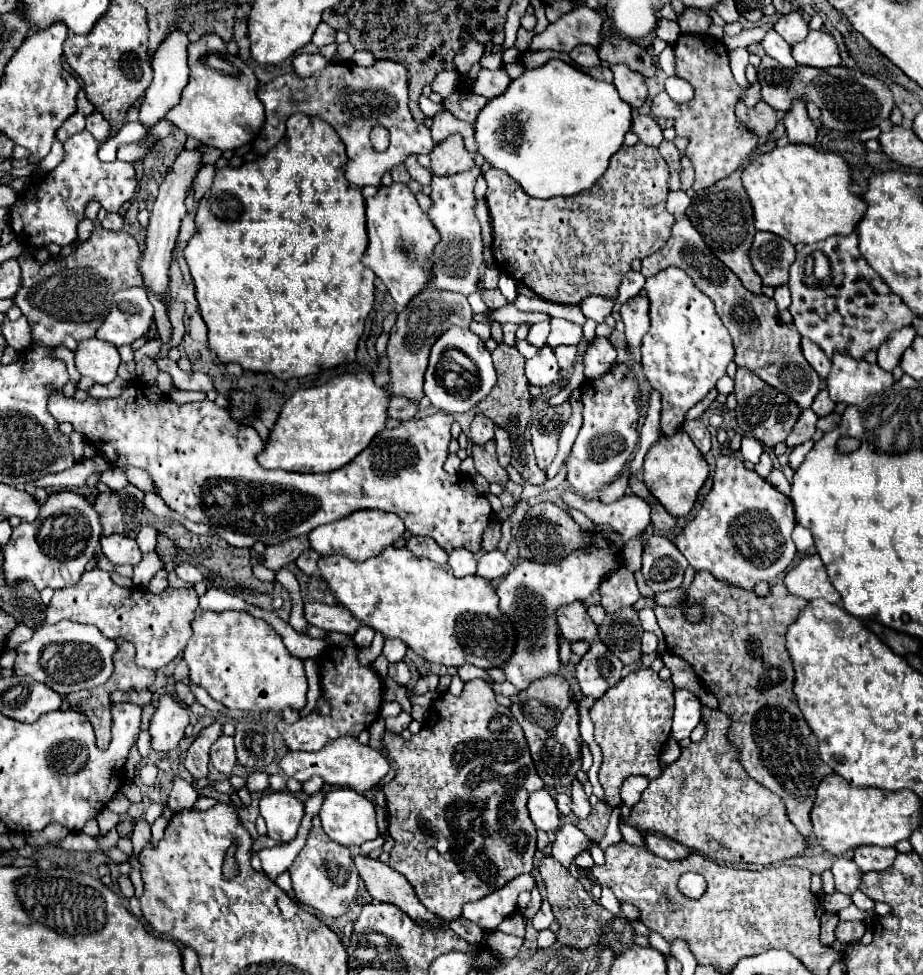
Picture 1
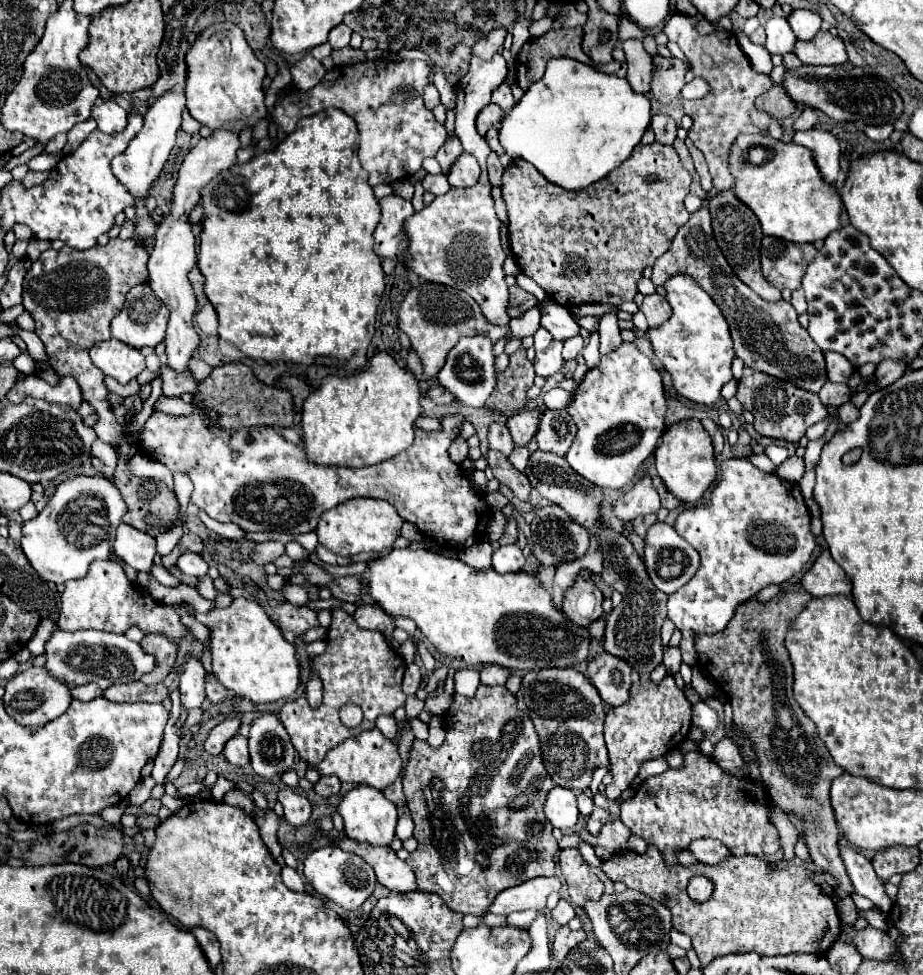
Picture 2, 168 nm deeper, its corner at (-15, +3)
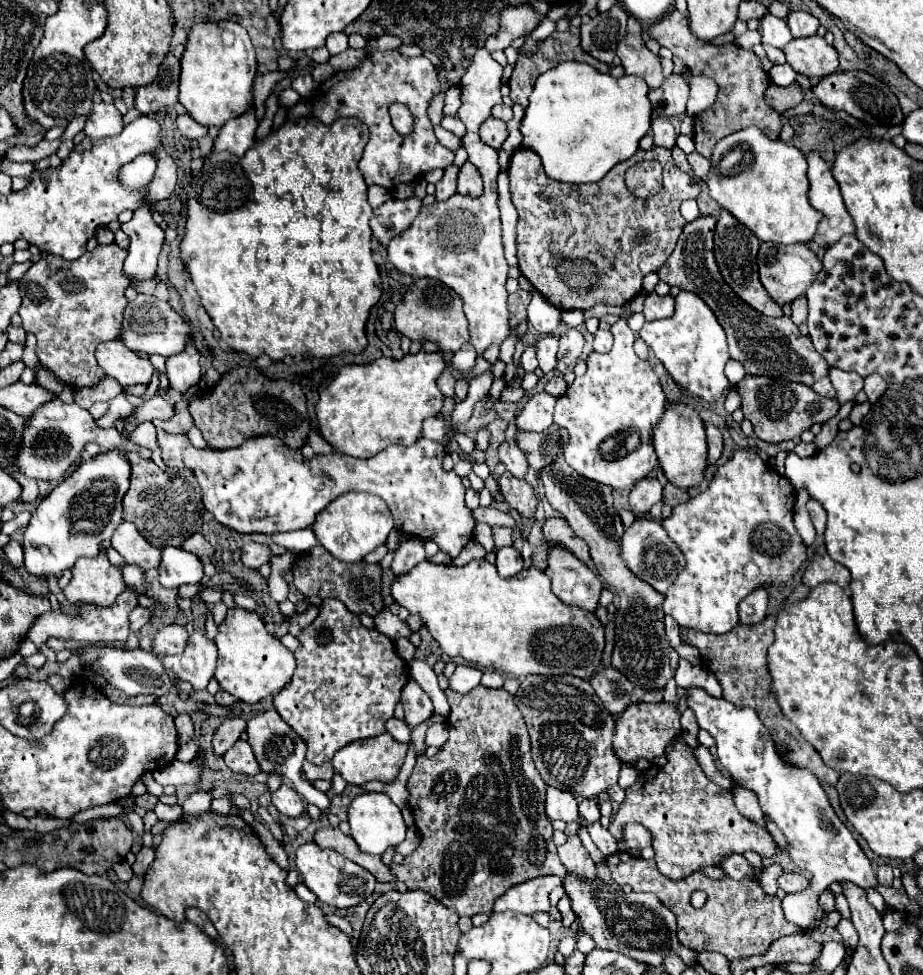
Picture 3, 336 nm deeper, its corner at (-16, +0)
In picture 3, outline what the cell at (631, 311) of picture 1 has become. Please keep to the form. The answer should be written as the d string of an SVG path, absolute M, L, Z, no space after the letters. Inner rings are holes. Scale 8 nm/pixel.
M656 292L648 294L644 300L644 316L646 320L660 320L674 314L674 298L658 296Z

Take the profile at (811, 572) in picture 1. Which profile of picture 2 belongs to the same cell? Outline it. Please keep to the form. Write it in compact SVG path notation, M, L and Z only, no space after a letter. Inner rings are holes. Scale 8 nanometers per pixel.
M825 549L813 567L801 577L801 585L813 597L825 595L851 595L851 581L845 571L831 559L831 553Z

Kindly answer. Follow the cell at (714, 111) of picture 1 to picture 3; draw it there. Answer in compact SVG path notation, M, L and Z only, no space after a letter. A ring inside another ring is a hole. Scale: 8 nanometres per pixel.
M670 10L662 20L654 22L648 32L660 46L668 48L674 56L678 56L692 76L708 76L718 82L716 102L708 110L694 116L694 142L696 150L704 158L712 156L712 150L720 138L746 126L758 126L768 138L778 138L782 128L782 116L764 102L764 90L770 84L770 76L762 70L762 62L752 50L744 50L736 44L716 46L700 42L696 36L692 36L686 16L678 10Z

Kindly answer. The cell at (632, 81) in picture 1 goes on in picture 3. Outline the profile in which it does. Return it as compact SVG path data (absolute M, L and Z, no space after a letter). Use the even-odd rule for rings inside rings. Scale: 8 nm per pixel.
M636 18L628 20L628 34L618 44L616 54L618 54L626 74L636 74L636 76L644 78L650 88L662 86L664 76L662 76L660 58L646 48L644 38L642 38L642 26L638 24Z

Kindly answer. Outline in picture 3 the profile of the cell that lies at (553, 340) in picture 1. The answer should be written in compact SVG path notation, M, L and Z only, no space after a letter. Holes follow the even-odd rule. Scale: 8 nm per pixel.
M534 290L532 294L534 294L534 298L528 304L528 324L534 330L542 332L542 334L554 334L554 332L558 332L560 322L562 322L560 310L554 308L540 292Z

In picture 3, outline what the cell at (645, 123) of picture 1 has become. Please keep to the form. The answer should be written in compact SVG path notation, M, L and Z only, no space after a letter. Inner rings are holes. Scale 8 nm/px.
M656 118L652 122L652 138L654 138L654 146L674 148L676 146L676 132L674 132L674 126L670 124L670 120Z

